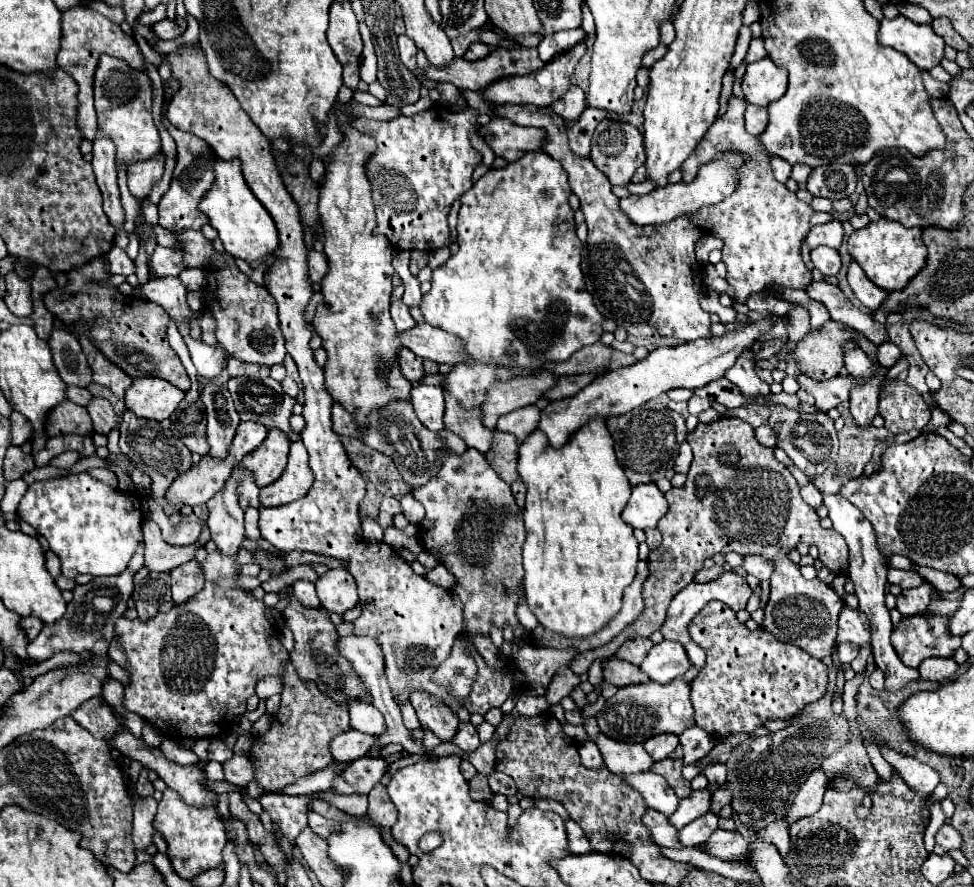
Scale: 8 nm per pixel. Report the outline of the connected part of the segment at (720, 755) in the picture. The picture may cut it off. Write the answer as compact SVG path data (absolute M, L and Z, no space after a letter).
M739 733L739 735L731 735L731 737L727 737L725 741L719 741L719 743L713 747L713 751L707 753L707 757L699 759L699 773L703 775L703 773L705 773L705 767L707 767L709 763L725 763L725 761L729 759L731 749L737 747L739 743L743 743L747 737L749 737L749 735Z

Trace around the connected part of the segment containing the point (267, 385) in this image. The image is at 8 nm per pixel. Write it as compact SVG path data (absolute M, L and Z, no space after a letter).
M231 377L227 387L241 421L257 421L265 427L279 427L289 435L291 441L299 439L289 431L289 417L295 399L283 393L279 381L271 377Z

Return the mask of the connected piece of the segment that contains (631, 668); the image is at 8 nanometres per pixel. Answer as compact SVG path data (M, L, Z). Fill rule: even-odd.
M607 659L603 661L603 679L607 683L613 683L617 687L627 687L627 685L639 685L647 683L649 677L637 667L621 659Z

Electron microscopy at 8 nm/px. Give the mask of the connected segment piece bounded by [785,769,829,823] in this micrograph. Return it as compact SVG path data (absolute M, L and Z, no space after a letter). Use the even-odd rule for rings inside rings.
M821 769L813 771L809 775L809 779L797 791L791 809L785 813L787 821L793 823L793 821L797 821L801 817L813 815L821 807L821 801L823 801L823 795L827 791L827 785L829 785L829 779L825 777L825 773Z

